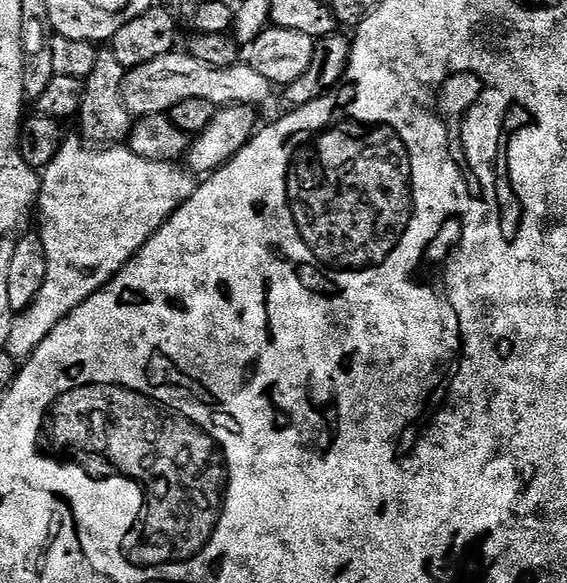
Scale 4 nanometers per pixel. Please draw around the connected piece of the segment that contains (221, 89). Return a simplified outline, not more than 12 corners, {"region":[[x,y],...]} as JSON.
{"region":[[173,51],[124,74],[133,118],[185,99],[261,107],[274,86],[248,63]]}

